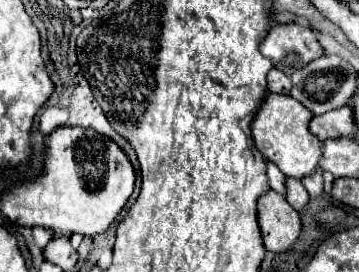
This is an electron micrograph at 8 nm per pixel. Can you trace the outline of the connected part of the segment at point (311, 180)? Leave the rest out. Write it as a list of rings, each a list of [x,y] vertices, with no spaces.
[[[315,169],[313,173],[305,175],[305,179],[303,179],[303,185],[305,185],[305,189],[307,189],[307,193],[311,197],[323,193],[323,177],[321,177],[321,173],[323,173],[321,169]]]

